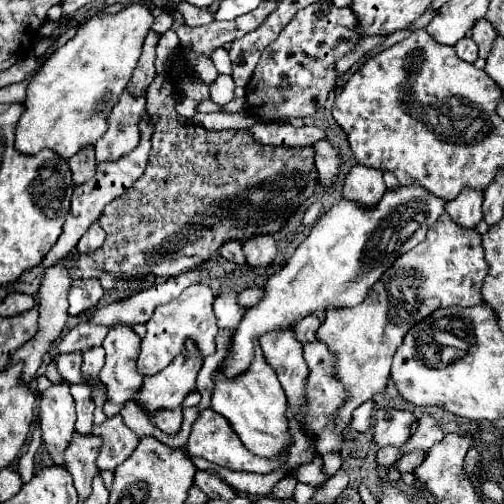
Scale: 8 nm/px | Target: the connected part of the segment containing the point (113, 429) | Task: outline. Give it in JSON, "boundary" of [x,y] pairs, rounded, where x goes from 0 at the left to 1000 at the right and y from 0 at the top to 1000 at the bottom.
{"boundary":[[[236,823],[216,827],[200,843],[185,843],[185,859],[204,871],[196,891],[192,927],[196,935],[228,935],[272,887],[272,863],[244,839]]]}

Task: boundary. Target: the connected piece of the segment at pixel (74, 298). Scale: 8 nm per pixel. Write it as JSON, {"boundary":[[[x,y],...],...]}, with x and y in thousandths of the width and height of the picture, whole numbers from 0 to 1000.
{"boundary":[[[149,554],[133,581],[137,621],[157,625],[157,621],[188,609],[200,589],[204,589],[204,569],[200,569],[196,554]]]}

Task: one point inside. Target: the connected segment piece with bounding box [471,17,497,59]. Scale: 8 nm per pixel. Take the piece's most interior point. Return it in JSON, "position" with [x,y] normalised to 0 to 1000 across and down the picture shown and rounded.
{"position":[958,67]}

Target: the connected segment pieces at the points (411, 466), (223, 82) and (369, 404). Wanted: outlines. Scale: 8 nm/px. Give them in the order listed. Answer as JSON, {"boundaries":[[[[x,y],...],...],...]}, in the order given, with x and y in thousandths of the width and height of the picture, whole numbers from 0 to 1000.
{"boundaries":[[[[815,895],[812,903],[800,903],[792,915],[788,915],[788,927],[792,927],[792,938],[823,938],[823,931],[831,927],[831,919],[843,911],[843,895]]],[[[435,145],[431,157],[415,169],[415,196],[431,208],[446,208],[462,196],[462,181],[466,181],[466,169],[462,169],[458,149]]],[[[732,794],[704,812],[690,849],[694,849],[700,857],[722,859],[728,855],[736,843],[736,821],[742,813],[742,806],[742,798]]]]}

